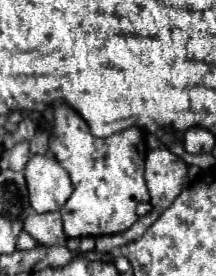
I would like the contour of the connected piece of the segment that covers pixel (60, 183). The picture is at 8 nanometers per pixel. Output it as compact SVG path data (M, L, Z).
M34 154L24 168L28 200L34 212L58 212L72 192L64 168L54 156Z

